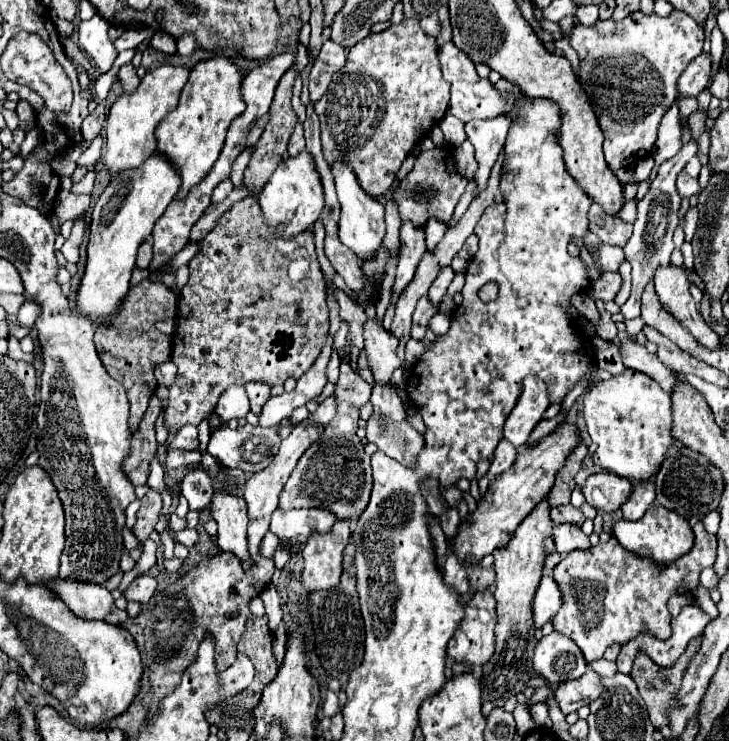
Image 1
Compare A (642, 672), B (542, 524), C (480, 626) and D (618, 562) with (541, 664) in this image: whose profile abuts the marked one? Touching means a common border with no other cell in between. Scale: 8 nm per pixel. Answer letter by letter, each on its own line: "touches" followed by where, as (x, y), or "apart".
A: apart
B: touches (531, 656)
C: apart
D: touches (574, 644)

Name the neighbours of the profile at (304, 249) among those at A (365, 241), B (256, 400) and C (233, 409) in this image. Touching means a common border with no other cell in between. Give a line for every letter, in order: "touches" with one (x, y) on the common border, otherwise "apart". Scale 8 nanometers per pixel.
A: apart
B: touches (260, 382)
C: touches (224, 390)

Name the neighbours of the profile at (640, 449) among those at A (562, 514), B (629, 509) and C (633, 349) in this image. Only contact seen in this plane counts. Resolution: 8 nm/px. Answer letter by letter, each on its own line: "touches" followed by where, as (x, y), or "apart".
A: apart
B: touches (642, 479)
C: touches (650, 378)

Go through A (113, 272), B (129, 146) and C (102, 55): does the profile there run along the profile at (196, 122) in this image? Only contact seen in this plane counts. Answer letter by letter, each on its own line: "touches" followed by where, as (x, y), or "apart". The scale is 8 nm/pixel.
A: touches (175, 169)
B: touches (171, 110)
C: apart

